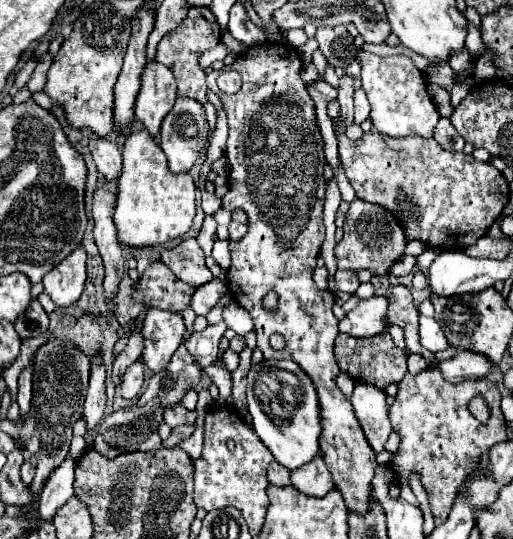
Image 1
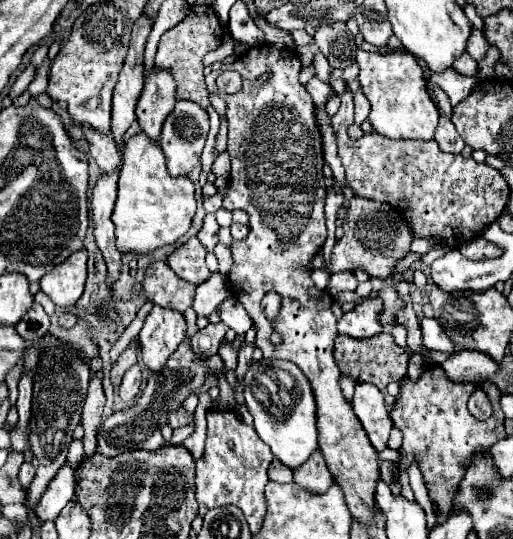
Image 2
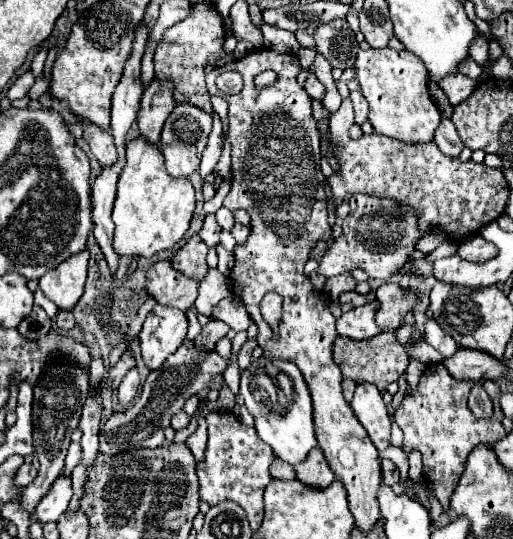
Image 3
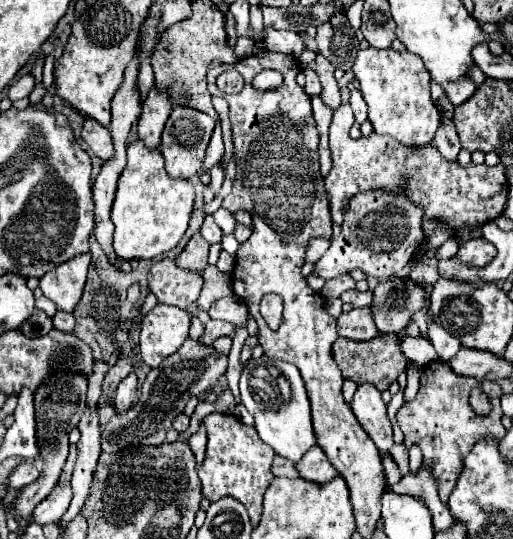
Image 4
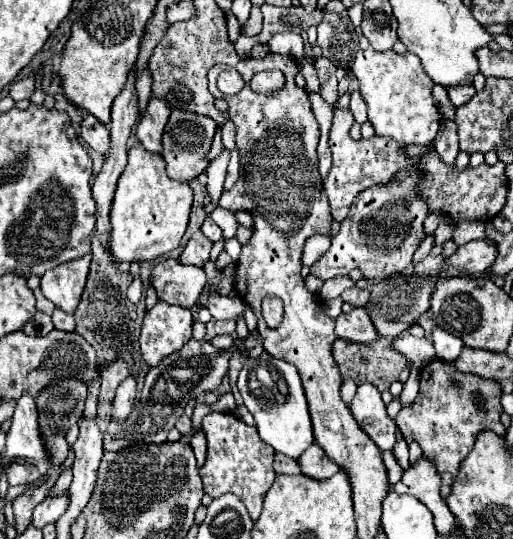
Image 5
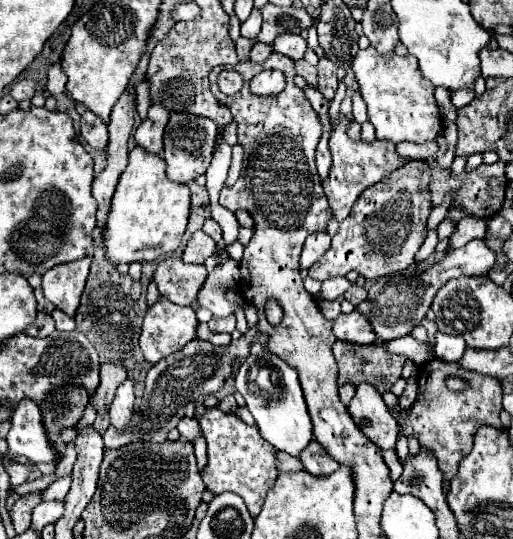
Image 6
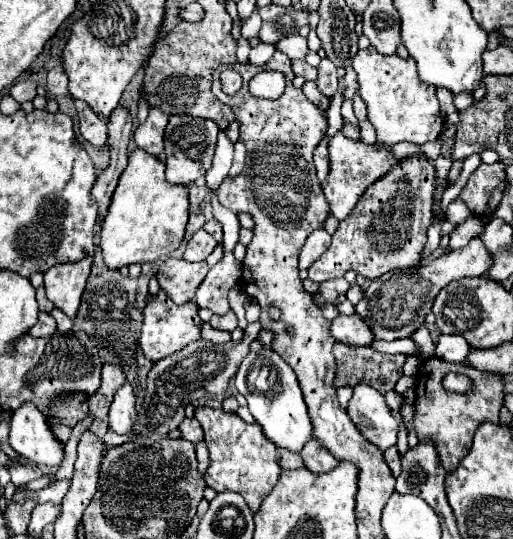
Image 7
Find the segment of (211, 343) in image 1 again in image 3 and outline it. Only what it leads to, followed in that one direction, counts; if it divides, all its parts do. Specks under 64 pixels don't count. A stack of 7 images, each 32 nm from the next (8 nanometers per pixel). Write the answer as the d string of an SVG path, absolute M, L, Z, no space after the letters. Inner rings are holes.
M210 320L210 322L202 328L202 334L200 334L194 342L196 342L198 348L214 350L214 344L216 344L222 336L226 336L228 332L230 332L230 328L228 328L224 322L220 322L220 320Z

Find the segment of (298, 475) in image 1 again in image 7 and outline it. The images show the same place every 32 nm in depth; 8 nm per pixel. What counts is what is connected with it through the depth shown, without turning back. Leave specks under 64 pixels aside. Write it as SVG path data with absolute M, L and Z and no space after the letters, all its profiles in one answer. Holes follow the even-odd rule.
M310 438L304 444L304 448L300 450L300 456L304 458L306 468L314 472L326 472L328 468L332 470L338 464L338 460L320 444L320 440L314 440L314 438Z

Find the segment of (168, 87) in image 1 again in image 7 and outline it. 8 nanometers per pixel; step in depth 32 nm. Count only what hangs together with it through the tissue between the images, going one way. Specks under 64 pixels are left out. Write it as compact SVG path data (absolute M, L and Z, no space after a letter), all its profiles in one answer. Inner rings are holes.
M152 108L148 114L148 120L134 130L134 142L138 144L138 148L156 158L162 158L166 124L168 124L168 116L162 110Z

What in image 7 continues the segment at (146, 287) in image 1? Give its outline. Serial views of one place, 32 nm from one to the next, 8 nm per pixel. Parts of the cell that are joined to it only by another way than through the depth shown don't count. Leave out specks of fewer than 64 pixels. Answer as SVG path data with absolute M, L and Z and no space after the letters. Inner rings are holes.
M168 258L160 264L158 282L176 304L184 304L194 298L196 288L206 278L206 274L206 262L184 262L182 258Z

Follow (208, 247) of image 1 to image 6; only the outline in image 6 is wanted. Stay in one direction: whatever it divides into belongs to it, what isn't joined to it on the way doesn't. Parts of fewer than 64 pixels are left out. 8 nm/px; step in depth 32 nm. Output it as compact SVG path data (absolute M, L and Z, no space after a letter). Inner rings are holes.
M206 220L204 222L204 226L202 226L202 230L208 234L208 236L212 236L216 242L222 242L222 228L218 226L218 222L216 220Z

